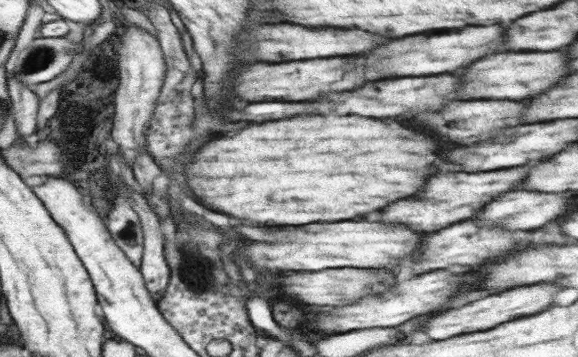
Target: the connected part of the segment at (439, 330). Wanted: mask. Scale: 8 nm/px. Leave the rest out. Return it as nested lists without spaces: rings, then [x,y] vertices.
[[[530,285],[530,287],[514,287],[510,291],[504,291],[504,293],[498,293],[498,295],[490,295],[490,297],[484,297],[480,301],[474,301],[474,303],[468,303],[460,309],[450,309],[450,311],[444,311],[440,315],[434,315],[426,325],[424,325],[424,333],[430,335],[432,339],[448,339],[448,337],[454,337],[454,335],[462,335],[462,333],[476,333],[476,331],[486,331],[486,329],[492,329],[494,325],[500,325],[500,323],[506,323],[506,321],[512,321],[516,317],[524,317],[524,315],[534,315],[542,309],[546,309],[552,301],[554,301],[554,295],[560,291],[562,287],[558,285]]]

